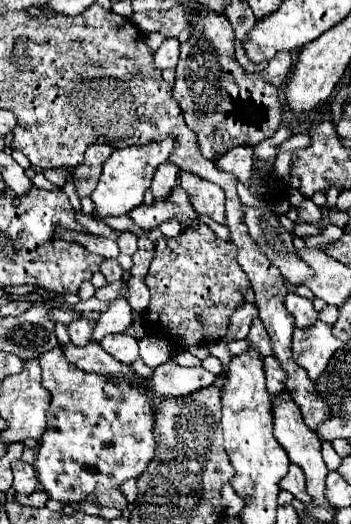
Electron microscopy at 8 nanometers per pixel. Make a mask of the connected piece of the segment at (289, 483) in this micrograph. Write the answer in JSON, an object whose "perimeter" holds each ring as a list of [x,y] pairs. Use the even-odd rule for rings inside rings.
{"perimeter":[[[291,463],[291,473],[287,473],[281,479],[281,489],[291,491],[297,499],[301,499],[307,507],[311,507],[311,497],[305,493],[305,477],[303,477],[303,471],[299,469],[299,465]]]}

